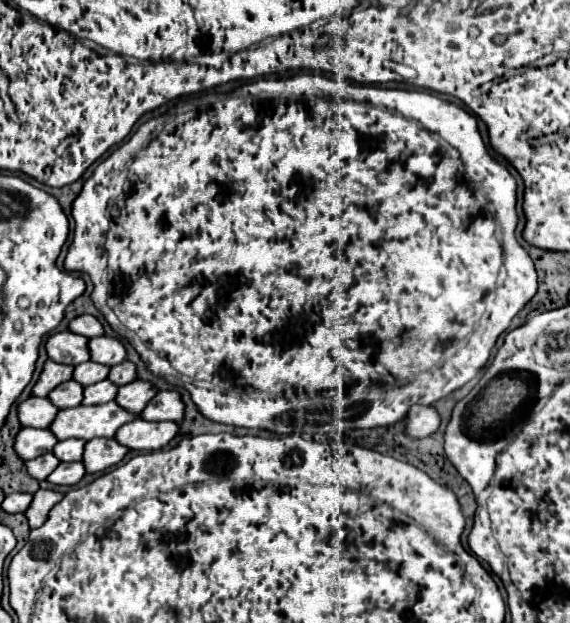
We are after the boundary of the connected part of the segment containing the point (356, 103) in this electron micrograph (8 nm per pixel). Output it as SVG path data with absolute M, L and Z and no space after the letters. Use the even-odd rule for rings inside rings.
M302 73L302 75L288 77L288 79L258 79L258 81L252 81L252 83L246 83L242 87L238 87L236 91L232 91L228 95L206 93L206 95L200 95L200 97L194 97L194 99L188 99L188 101L180 101L166 115L144 123L142 129L138 129L130 137L128 143L118 147L110 157L106 157L96 167L96 171L84 183L80 195L76 197L76 201L72 205L72 217L76 221L76 227L74 227L74 239L72 239L72 245L68 249L64 267L66 267L66 271L88 271L90 273L90 277L96 285L94 293L92 293L94 305L104 313L104 317L110 321L114 331L118 331L122 337L126 337L134 343L134 347L148 361L148 369L154 375L164 377L170 385L178 385L178 387L184 387L186 391L190 391L196 407L202 411L204 417L208 417L212 421L238 425L238 427L268 429L268 431L276 431L276 433L282 433L282 435L288 435L288 433L294 433L294 431L302 431L302 433L312 435L312 433L328 433L328 431L344 433L346 429L358 429L358 427L360 429L382 427L382 425L402 421L402 417L406 417L410 407L416 405L416 403L430 405L430 403L436 403L438 399L450 395L452 391L460 389L472 377L478 375L478 371L486 365L486 361L490 357L490 351L496 345L498 335L504 329L508 329L514 315L534 297L536 287L538 287L534 263L532 263L530 255L526 253L526 249L520 247L520 243L514 237L514 229L516 229L516 223L518 223L516 181L504 165L498 165L488 155L486 145L484 145L484 141L478 133L474 115L470 115L468 111L464 111L462 107L458 107L454 103L448 103L448 101L440 99L436 93L430 93L430 91L362 87L358 83L352 83L352 81L334 81L332 77L324 77L324 75ZM100 287L106 287L106 297L100 297ZM454 339L464 339L466 345L460 347L460 349L456 347L458 353L454 353L454 355L446 353L446 359L442 359L442 355L444 355L442 351L448 349L450 343L454 343ZM188 381L200 383L200 385L188 385Z

